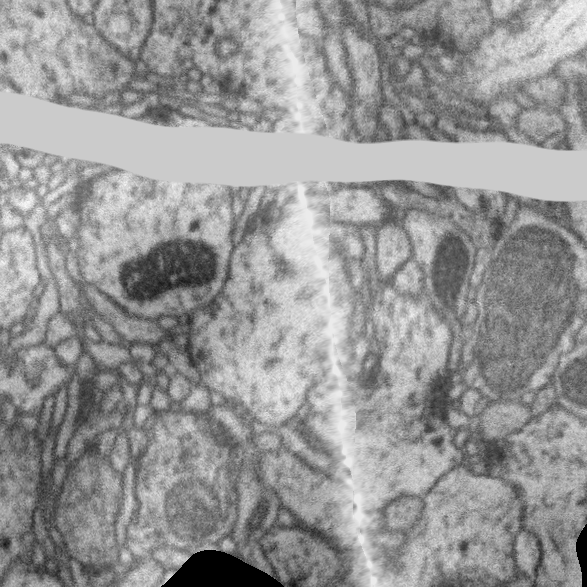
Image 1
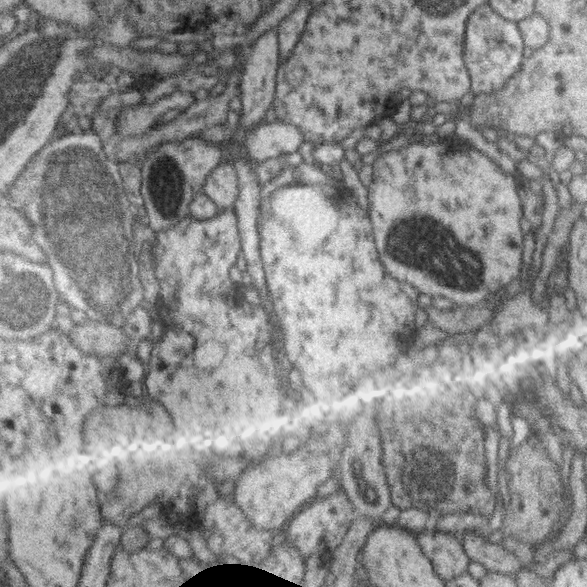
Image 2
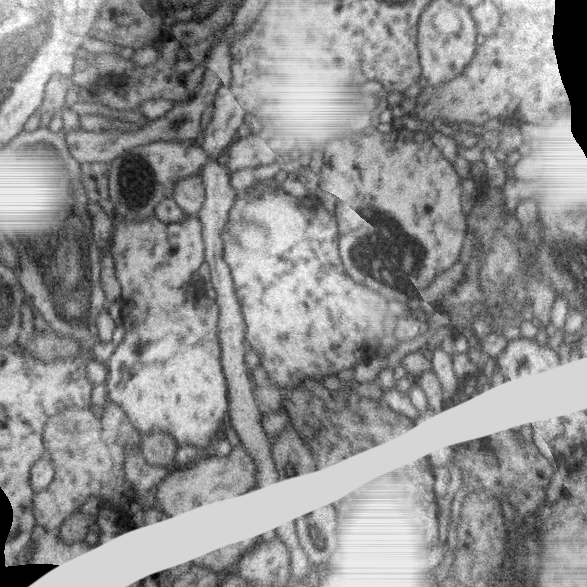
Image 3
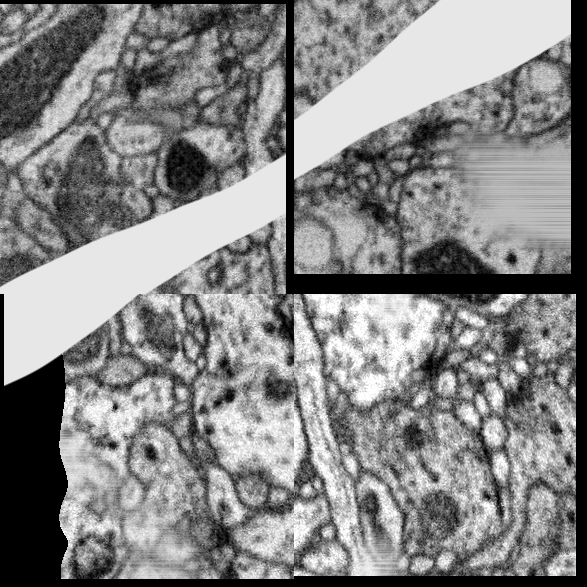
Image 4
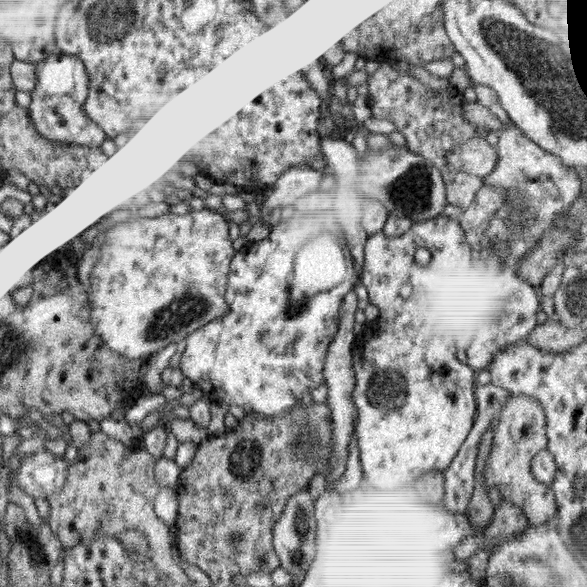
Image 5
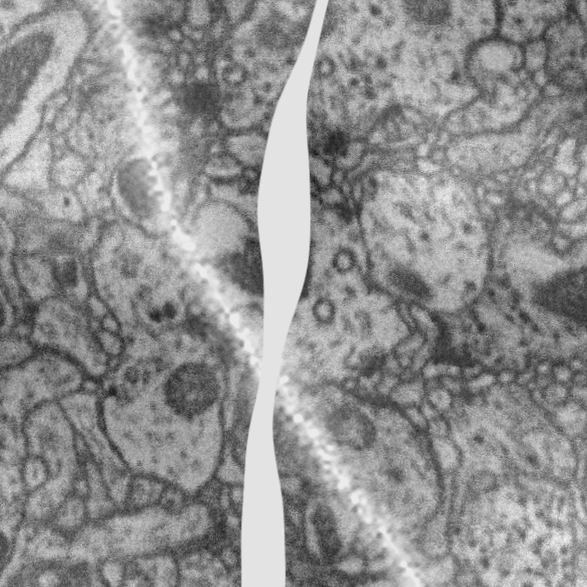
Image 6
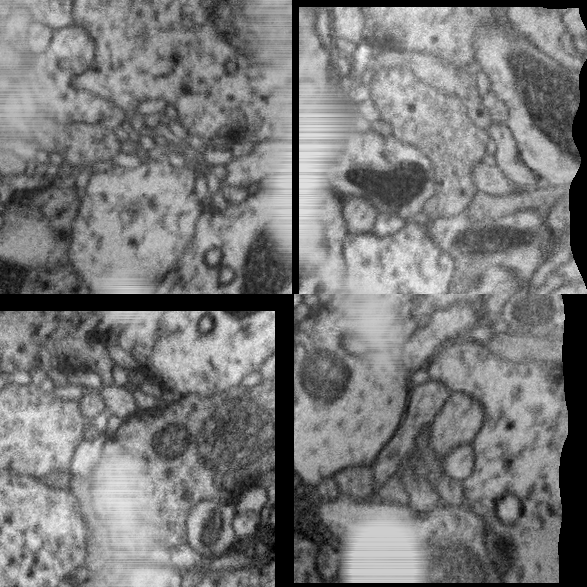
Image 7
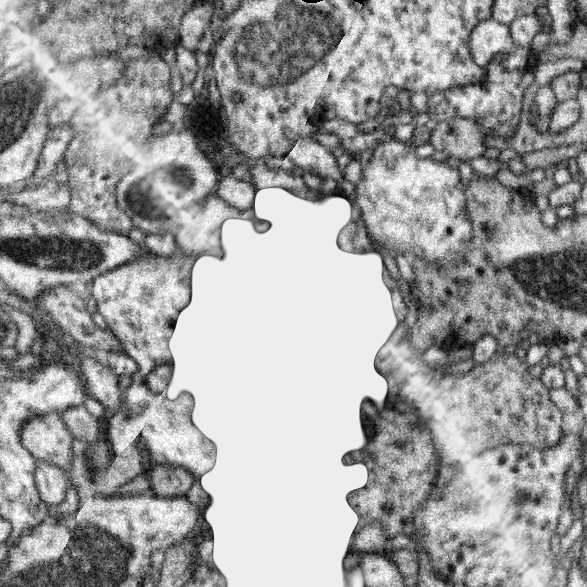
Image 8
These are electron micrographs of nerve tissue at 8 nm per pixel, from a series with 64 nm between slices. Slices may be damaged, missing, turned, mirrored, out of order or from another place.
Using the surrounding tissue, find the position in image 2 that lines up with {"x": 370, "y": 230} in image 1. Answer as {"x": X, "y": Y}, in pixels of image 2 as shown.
{"x": 246, "y": 169}

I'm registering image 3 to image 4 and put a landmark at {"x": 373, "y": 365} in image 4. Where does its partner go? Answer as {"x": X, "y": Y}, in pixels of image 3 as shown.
{"x": 299, "y": 339}

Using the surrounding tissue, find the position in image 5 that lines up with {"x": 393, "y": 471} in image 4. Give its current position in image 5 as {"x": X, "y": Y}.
{"x": 273, "y": 487}

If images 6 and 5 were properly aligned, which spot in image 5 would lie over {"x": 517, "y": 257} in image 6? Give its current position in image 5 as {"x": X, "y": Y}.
{"x": 67, "y": 302}

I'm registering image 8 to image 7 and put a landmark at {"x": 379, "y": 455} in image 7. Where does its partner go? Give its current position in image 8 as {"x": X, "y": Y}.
{"x": 152, "y": 449}

